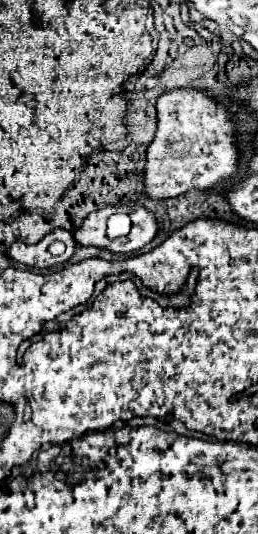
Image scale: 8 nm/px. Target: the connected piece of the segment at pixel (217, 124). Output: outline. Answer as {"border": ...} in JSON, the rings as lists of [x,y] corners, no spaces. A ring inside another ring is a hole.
{"border":[[[177,88],[157,100],[157,132],[147,148],[143,184],[161,184],[165,172],[191,176],[195,188],[211,188],[237,172],[237,146],[229,112],[201,90]]]}

